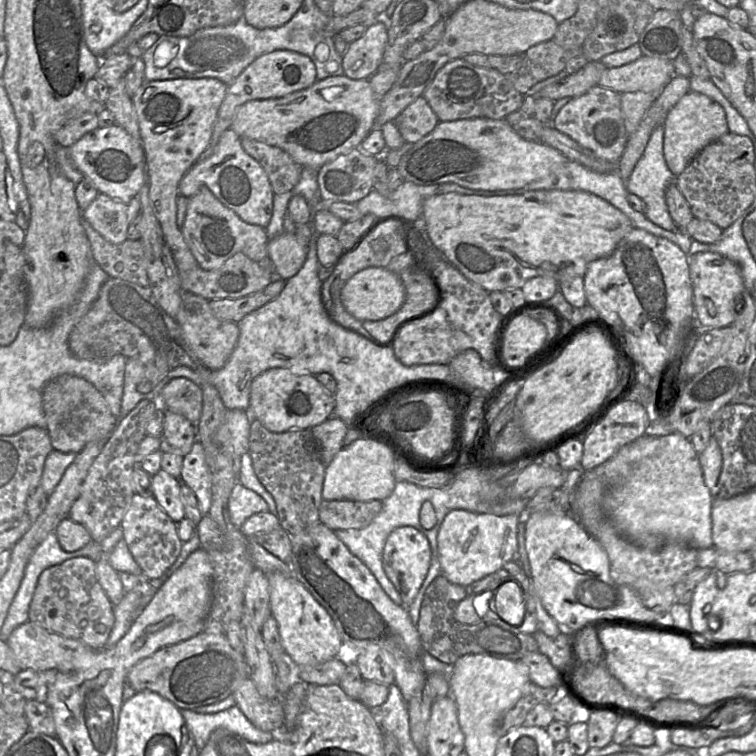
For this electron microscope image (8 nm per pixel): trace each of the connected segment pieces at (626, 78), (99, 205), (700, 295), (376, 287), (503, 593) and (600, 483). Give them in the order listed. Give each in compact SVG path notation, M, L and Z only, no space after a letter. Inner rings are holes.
M642 55L625 65L606 68L598 86L618 93L661 91L675 76L672 60Z
M99 193L81 215L106 241L120 244L127 239L128 226L139 210L137 197L121 202Z
M711 252L688 255L689 275L693 288L695 324L701 329L725 328L735 319L735 298L745 289L737 266L727 258Z
M370 267L353 275L341 290L341 302L346 311L357 320L378 321L396 313L404 304L406 292L401 279L393 272Z
M507 581L495 591L494 611L504 622L517 627L523 620L526 594L514 582Z
M670 433L662 436L650 436L644 434L634 441L626 444L609 460L589 471L583 471L582 477L571 495L571 509L573 516L578 520L582 527L594 538L598 539L601 536L601 528L603 521L609 521L617 532L632 543L645 548L659 548L663 543L673 542L691 546L695 549L713 547L712 539L712 510L713 497L707 488L702 469L699 462L699 456L695 451L691 441L679 433Z

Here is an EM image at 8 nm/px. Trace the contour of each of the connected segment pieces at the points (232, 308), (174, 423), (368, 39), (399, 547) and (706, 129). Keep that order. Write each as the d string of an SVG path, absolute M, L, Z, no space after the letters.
M272 276L271 283L263 290L238 299L213 299L209 301L212 313L219 319L238 323L246 315L272 301L285 287L285 280Z
M164 410L161 438L168 450L184 457L190 452L195 442L195 429L193 424L184 416L170 410Z
M382 17L367 26L364 34L350 42L342 56L344 74L351 79L369 79L382 63L383 54L388 40L387 21Z
M402 526L388 536L383 550L383 567L389 580L400 593L402 607L408 609L414 602L431 564L432 551L427 537L416 528Z
M691 90L670 109L663 125L665 161L676 177L704 147L729 132L724 108L712 98Z

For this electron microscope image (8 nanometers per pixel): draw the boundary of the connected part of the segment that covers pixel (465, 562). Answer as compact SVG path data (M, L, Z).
M466 510L450 511L437 537L441 575L451 583L468 586L502 569L517 555L518 525L519 517L513 514L496 516Z

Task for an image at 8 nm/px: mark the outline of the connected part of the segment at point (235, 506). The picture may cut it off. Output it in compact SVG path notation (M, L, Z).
M236 483L228 501L231 523L240 528L250 516L259 512L269 512L269 507L264 499L240 483Z

